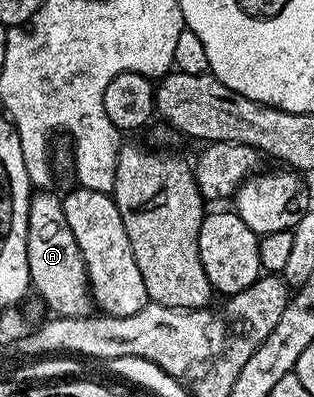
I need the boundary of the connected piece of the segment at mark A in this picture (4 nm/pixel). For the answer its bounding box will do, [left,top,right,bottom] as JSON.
[26,191,93,317]

